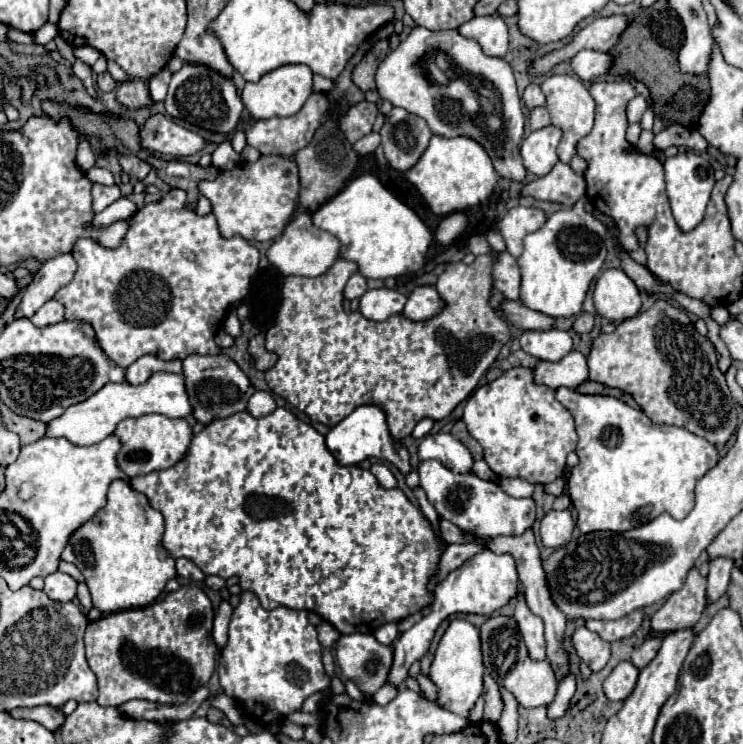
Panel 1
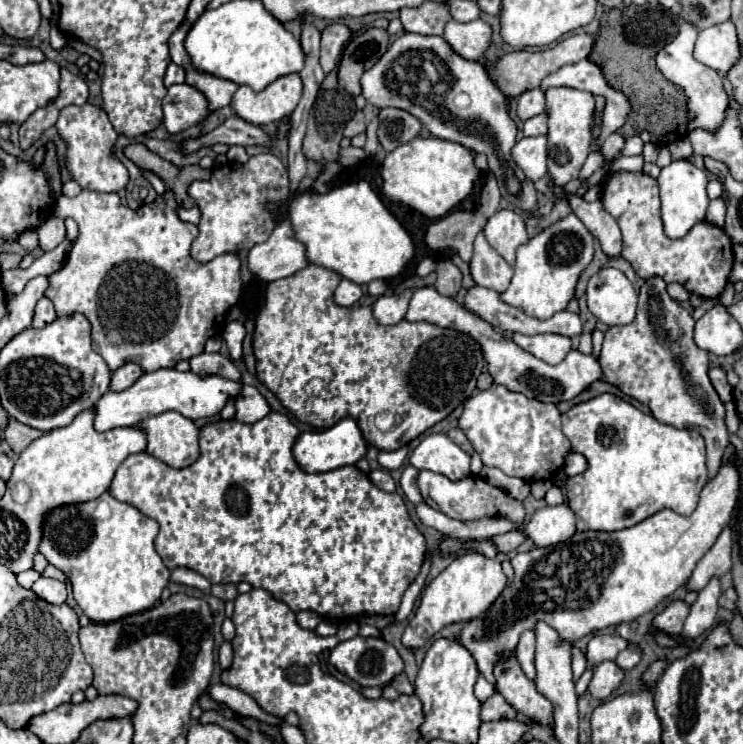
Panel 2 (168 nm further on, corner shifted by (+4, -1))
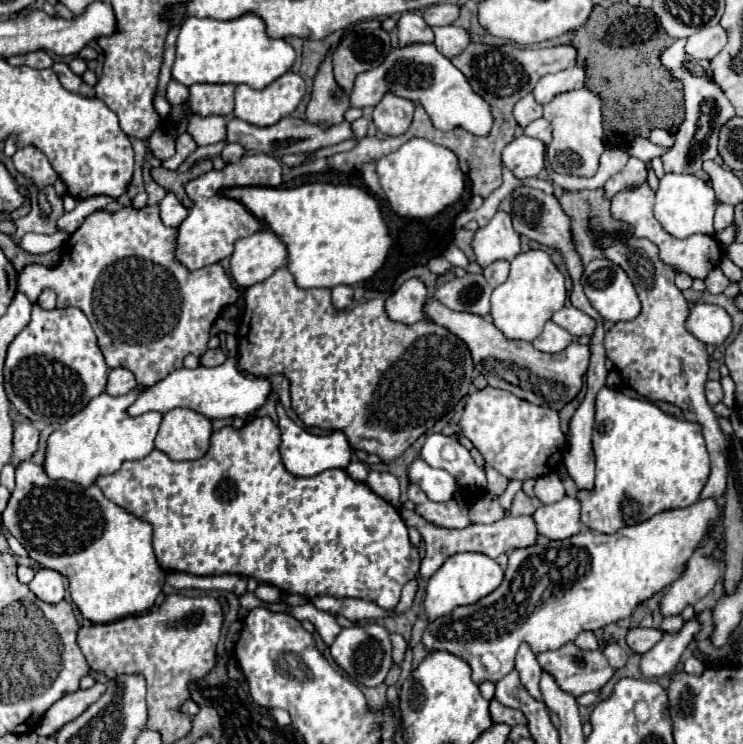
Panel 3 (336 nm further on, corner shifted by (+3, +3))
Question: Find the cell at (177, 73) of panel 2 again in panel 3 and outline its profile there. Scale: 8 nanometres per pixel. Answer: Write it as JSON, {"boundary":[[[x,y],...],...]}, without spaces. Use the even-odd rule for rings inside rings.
{"boundary":[[[243,13],[237,19],[199,19],[189,17],[177,37],[175,81],[191,87],[193,83],[233,83],[265,89],[277,77],[287,73],[295,63],[295,49],[285,39],[271,39],[265,31],[265,21],[255,13]]]}

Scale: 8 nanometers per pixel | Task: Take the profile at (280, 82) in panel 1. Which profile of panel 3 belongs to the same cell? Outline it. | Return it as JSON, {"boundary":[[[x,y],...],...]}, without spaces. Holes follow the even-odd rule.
{"boundary":[[[285,73],[275,79],[263,91],[255,91],[247,85],[235,89],[235,111],[233,115],[259,127],[267,127],[287,117],[303,99],[305,81],[297,73]]]}

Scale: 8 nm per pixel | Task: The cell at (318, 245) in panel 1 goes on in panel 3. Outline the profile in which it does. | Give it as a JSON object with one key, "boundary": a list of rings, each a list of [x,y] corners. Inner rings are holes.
{"boundary":[[[269,229],[239,239],[231,257],[231,275],[241,287],[255,285],[285,267],[289,253],[285,243]]]}

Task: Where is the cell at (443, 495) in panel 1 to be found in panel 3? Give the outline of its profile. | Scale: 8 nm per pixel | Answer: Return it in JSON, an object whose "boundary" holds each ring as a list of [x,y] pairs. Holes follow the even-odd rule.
{"boundary":[[[419,457],[409,465],[409,481],[419,485],[425,491],[425,495],[435,503],[457,499],[457,495],[463,493],[463,489],[457,485],[457,481],[447,471],[429,467]]]}

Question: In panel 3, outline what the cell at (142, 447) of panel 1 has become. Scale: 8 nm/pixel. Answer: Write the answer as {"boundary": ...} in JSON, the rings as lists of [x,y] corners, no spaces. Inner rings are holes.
{"boundary":[[[171,409],[163,415],[161,427],[155,437],[155,449],[167,453],[173,461],[193,461],[207,453],[211,437],[211,421],[191,409]]]}

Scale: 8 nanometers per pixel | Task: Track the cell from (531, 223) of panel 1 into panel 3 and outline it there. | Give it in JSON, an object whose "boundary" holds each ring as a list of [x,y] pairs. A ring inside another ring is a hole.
{"boundary":[[[497,211],[487,227],[479,229],[473,239],[473,253],[481,267],[505,259],[513,261],[513,257],[521,251],[521,237],[513,229],[511,215],[505,211]]]}

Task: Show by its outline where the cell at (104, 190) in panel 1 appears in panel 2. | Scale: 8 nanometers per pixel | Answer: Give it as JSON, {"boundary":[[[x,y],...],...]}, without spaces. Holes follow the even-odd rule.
{"boundary":[[[82,191],[78,197],[64,197],[60,195],[54,203],[54,215],[56,217],[72,217],[76,223],[78,223],[78,239],[74,243],[74,247],[70,249],[68,257],[66,257],[66,263],[60,271],[48,275],[48,289],[46,289],[46,297],[54,303],[56,307],[56,313],[60,317],[64,315],[72,315],[72,313],[82,313],[90,323],[92,323],[92,347],[94,351],[104,357],[106,365],[116,371],[118,367],[126,365],[126,363],[136,363],[142,367],[144,373],[150,373],[150,371],[158,371],[158,369],[172,369],[178,361],[182,359],[190,359],[194,355],[200,355],[204,351],[204,345],[210,337],[214,335],[220,335],[224,331],[224,315],[230,307],[234,307],[240,299],[240,293],[242,293],[242,281],[240,281],[240,259],[234,255],[234,253],[226,253],[226,255],[220,255],[216,257],[214,261],[210,263],[198,263],[198,261],[192,261],[190,257],[190,245],[192,241],[196,239],[196,233],[198,233],[198,227],[192,225],[192,223],[184,223],[176,217],[176,201],[174,201],[174,195],[172,191],[168,191],[166,195],[162,197],[156,197],[152,203],[148,205],[142,205],[140,209],[132,211],[128,207],[124,207],[120,203],[120,197],[116,193],[96,193],[96,191]]]}

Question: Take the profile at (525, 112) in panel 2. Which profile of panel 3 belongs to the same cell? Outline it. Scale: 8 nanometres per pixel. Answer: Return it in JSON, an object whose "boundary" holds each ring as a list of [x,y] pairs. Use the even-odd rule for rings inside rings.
{"boundary":[[[529,93],[529,95],[525,95],[523,99],[517,101],[517,105],[513,109],[513,115],[515,115],[515,121],[521,127],[525,127],[525,125],[529,125],[531,121],[535,121],[535,119],[539,119],[543,115],[543,107],[535,101],[533,93]]]}

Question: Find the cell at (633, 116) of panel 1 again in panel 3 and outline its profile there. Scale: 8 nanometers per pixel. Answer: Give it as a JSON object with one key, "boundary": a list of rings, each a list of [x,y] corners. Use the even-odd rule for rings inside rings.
{"boundary":[[[573,65],[569,69],[563,69],[563,71],[557,71],[557,73],[541,77],[541,81],[533,89],[533,95],[535,95],[537,103],[545,105],[547,101],[551,101],[559,93],[585,87],[585,77],[587,77],[585,67]]]}

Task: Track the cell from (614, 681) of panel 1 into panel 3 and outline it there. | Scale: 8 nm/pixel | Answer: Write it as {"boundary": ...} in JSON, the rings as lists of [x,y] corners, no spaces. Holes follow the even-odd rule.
{"boundary":[[[573,643],[537,655],[539,665],[549,671],[559,687],[573,697],[587,691],[597,693],[615,673],[601,651],[581,651]]]}

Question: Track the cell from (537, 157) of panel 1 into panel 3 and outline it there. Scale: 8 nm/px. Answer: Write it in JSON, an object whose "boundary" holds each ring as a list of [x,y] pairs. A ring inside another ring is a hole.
{"boundary":[[[519,135],[503,149],[503,163],[519,179],[537,177],[545,167],[545,143],[527,135]]]}

